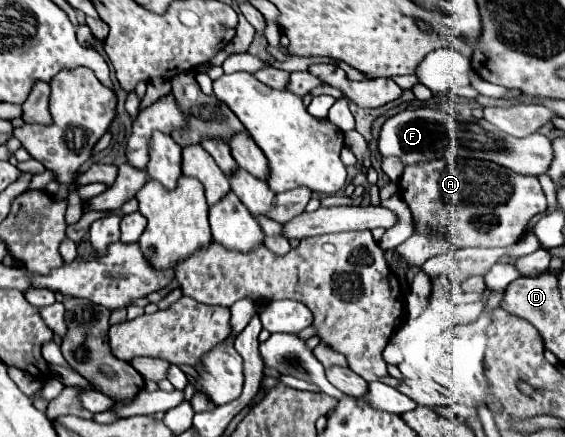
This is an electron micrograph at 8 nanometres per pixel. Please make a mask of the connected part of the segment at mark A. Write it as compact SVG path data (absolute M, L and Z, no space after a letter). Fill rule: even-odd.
M433 159L407 165L401 175L401 197L419 223L443 229L447 227L453 231L457 235L459 247L509 247L525 235L529 221L547 209L539 179L515 175L497 163L479 159Z

